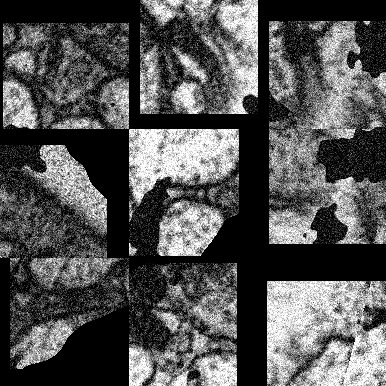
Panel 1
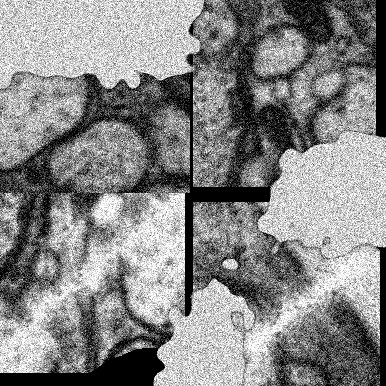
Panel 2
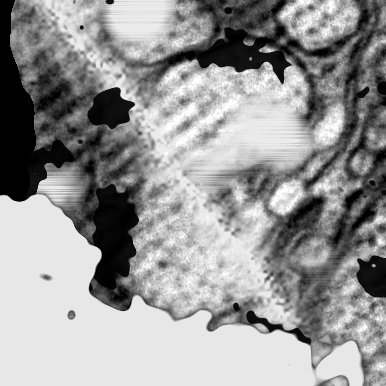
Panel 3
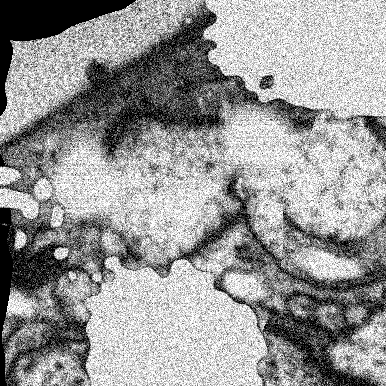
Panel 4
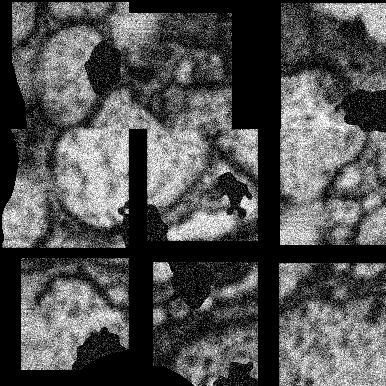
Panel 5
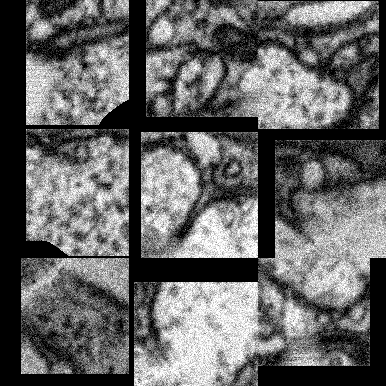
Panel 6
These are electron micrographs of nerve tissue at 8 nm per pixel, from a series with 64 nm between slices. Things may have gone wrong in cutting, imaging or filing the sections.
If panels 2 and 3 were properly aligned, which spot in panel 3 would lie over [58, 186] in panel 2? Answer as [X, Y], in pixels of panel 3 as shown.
[212, 10]

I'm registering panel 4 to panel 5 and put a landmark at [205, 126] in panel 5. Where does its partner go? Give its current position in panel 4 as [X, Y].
[205, 160]

